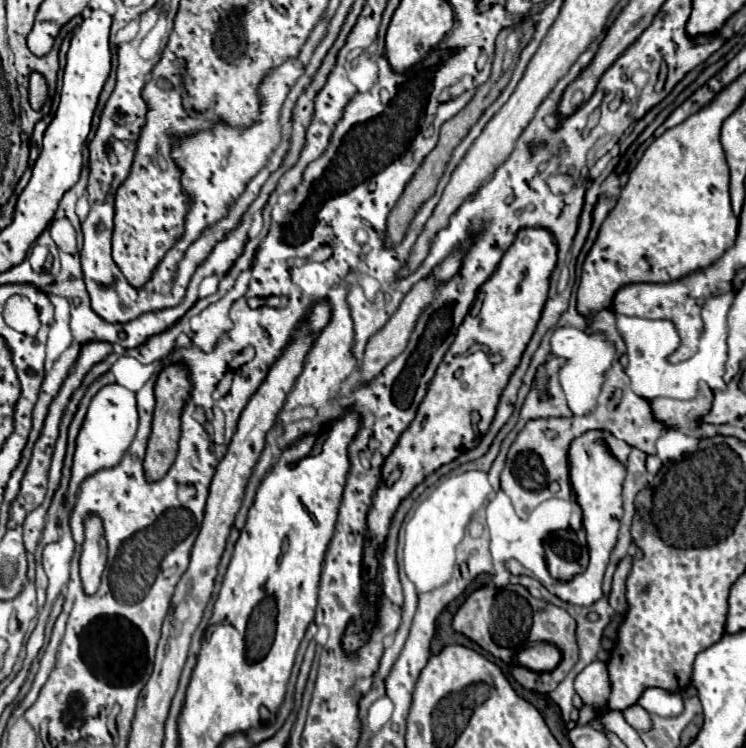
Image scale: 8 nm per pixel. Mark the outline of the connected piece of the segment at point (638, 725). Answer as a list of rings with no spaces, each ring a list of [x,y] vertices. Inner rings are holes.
[[[638,704],[627,708],[623,714],[625,714],[627,722],[629,722],[637,732],[647,732],[652,727],[652,721],[648,712]]]

